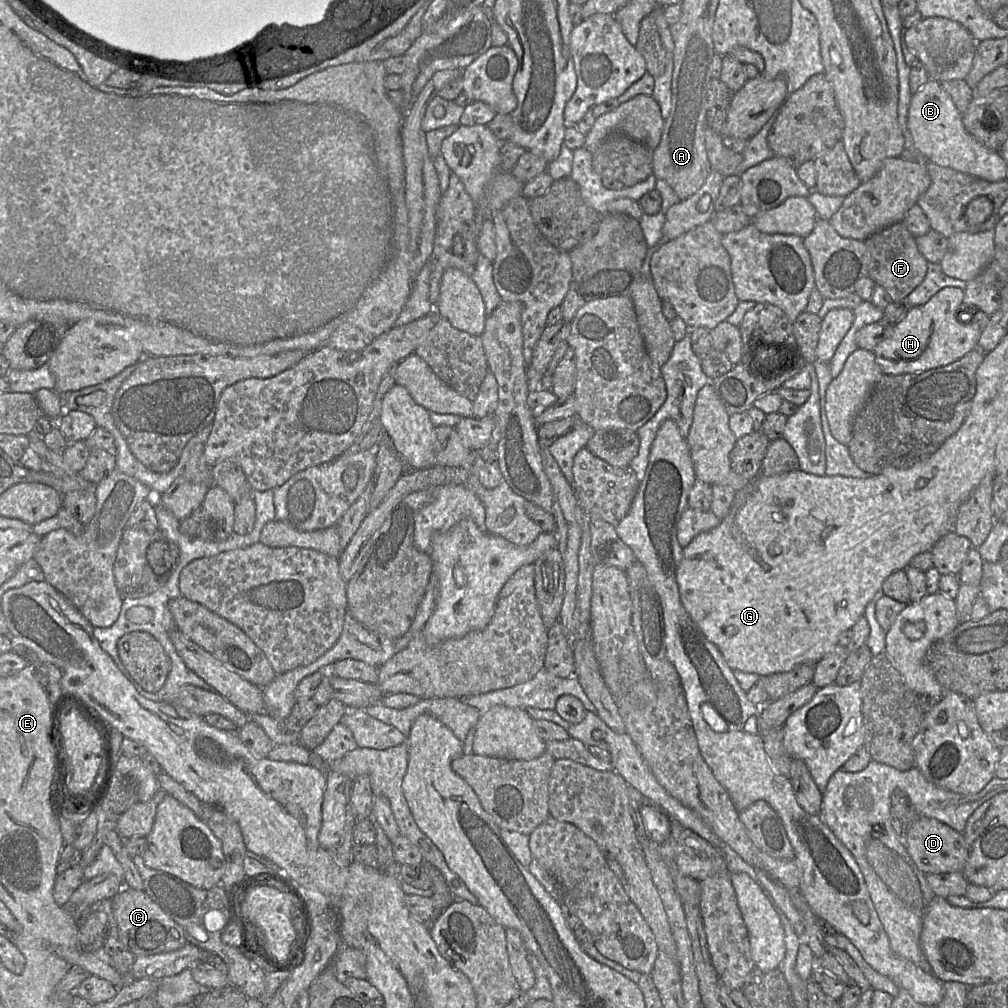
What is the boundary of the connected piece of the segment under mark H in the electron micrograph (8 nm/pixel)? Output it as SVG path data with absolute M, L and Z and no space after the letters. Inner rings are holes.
M945 287L926 303L909 309L900 322L889 325L887 336L872 350L883 374L922 373L948 365L977 348L981 330L977 324L958 321L957 310L964 307L964 290Z

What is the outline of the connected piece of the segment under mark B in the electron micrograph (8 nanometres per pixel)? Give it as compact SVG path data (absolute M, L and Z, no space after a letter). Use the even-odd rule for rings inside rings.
M929 79L911 95L907 125L915 149L928 161L990 182L1006 179L1007 166L1002 156L983 146L966 131L962 114L936 79Z

